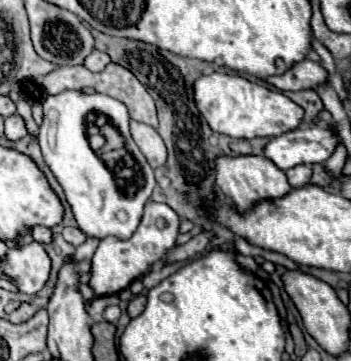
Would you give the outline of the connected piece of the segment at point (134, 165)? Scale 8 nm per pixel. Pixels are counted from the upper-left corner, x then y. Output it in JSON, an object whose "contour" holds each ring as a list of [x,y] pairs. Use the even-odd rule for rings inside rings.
{"contour":[[[64,90],[54,96],[46,96],[42,100],[44,108],[44,122],[40,126],[40,148],[44,154],[44,162],[54,172],[56,180],[66,192],[66,200],[72,206],[74,218],[80,226],[80,230],[86,236],[94,238],[106,238],[106,236],[118,236],[118,238],[130,238],[134,230],[138,228],[138,222],[142,218],[144,202],[150,198],[156,180],[154,170],[132,140],[130,134],[130,114],[128,108],[106,94],[84,94],[80,90]],[[88,112],[102,112],[106,114],[112,124],[118,128],[118,132],[126,138],[126,150],[132,156],[132,160],[120,162],[120,168],[114,170],[106,166],[98,154],[88,146],[86,136],[86,114]]]}

